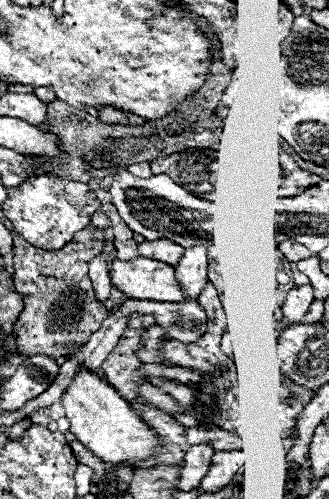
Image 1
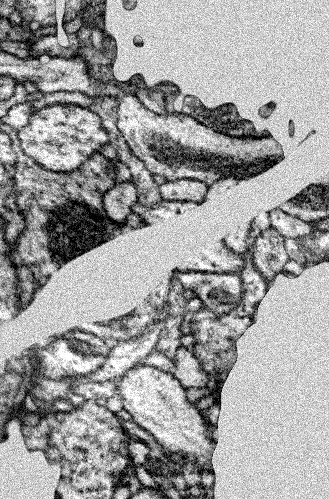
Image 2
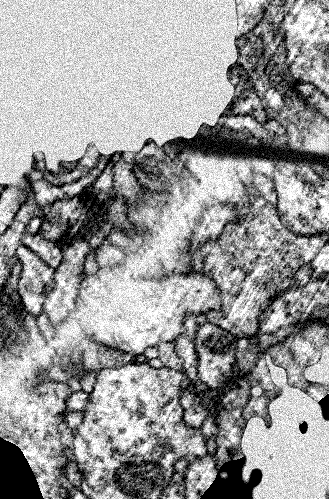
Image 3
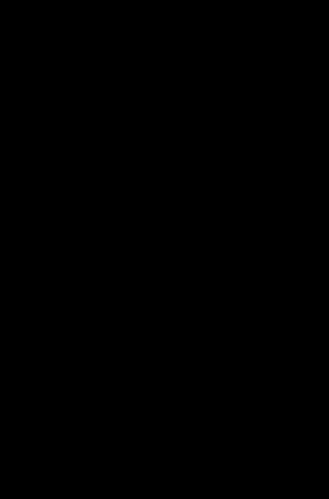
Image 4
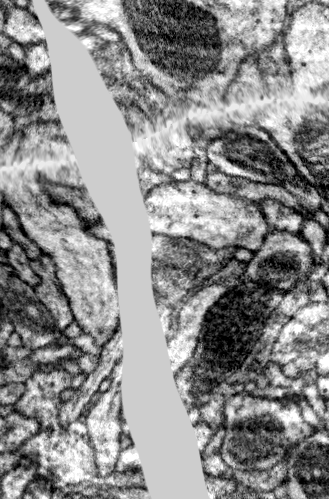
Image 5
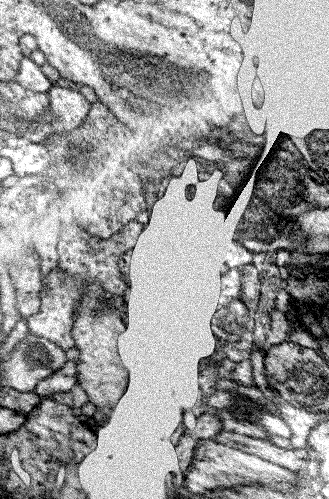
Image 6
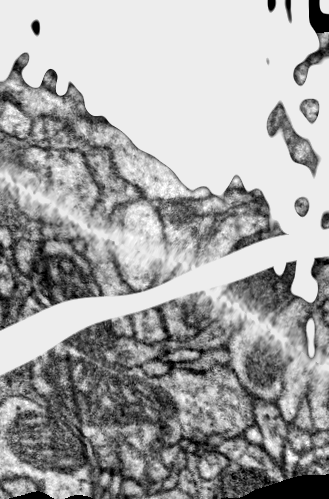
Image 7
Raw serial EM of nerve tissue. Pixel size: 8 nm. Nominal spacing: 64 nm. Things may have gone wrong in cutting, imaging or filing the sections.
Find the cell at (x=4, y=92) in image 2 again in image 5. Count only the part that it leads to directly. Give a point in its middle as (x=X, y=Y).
(x=0, y=129)

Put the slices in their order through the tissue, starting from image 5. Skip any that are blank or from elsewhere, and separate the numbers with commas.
5, 7, 6, 3, 1, 2

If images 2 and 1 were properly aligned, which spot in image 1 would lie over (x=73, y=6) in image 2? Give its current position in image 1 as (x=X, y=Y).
(x=46, y=72)

